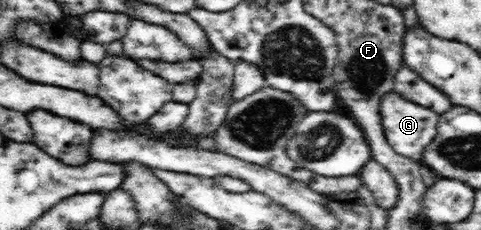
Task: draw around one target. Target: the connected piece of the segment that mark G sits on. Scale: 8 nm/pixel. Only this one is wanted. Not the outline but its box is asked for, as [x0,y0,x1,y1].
[380,92,440,165]

